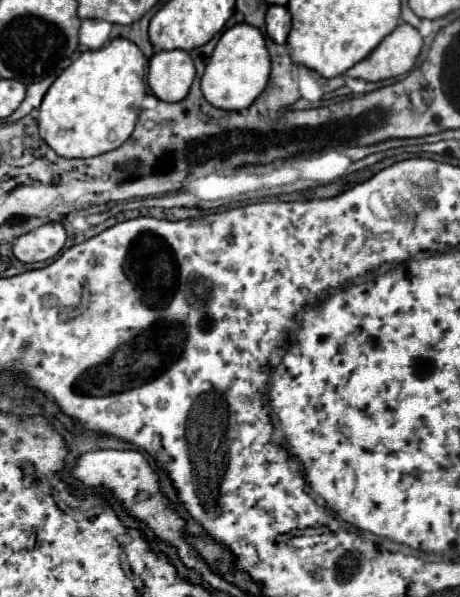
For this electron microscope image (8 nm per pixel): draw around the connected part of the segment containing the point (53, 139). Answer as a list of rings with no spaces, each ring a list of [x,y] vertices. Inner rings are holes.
[[[113,38],[99,50],[83,52],[47,90],[39,108],[39,136],[63,158],[91,158],[115,150],[133,132],[141,100],[145,98],[145,64],[147,58],[127,38]]]

